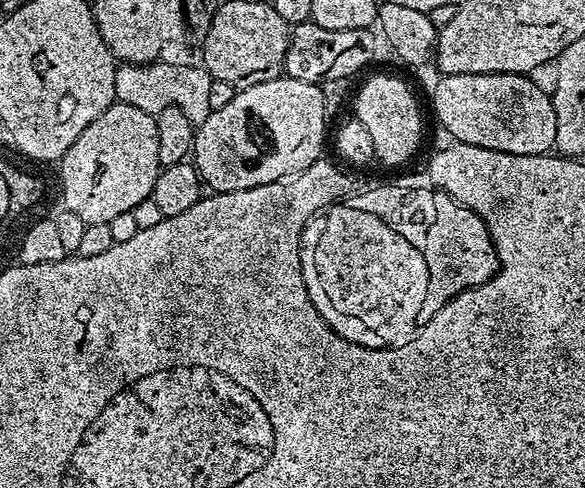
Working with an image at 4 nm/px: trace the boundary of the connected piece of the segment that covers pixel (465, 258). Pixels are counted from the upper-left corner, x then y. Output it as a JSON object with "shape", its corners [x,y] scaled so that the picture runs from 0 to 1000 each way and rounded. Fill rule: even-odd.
{"shape":[[[774,406],[759,412],[759,436],[745,445],[745,461],[738,461],[738,477],[732,477],[732,543],[738,543],[738,592],[732,600],[732,625],[725,625],[725,658],[732,656],[732,641],[749,631],[764,609],[773,609],[779,592],[841,568],[841,484],[826,449]]]}

